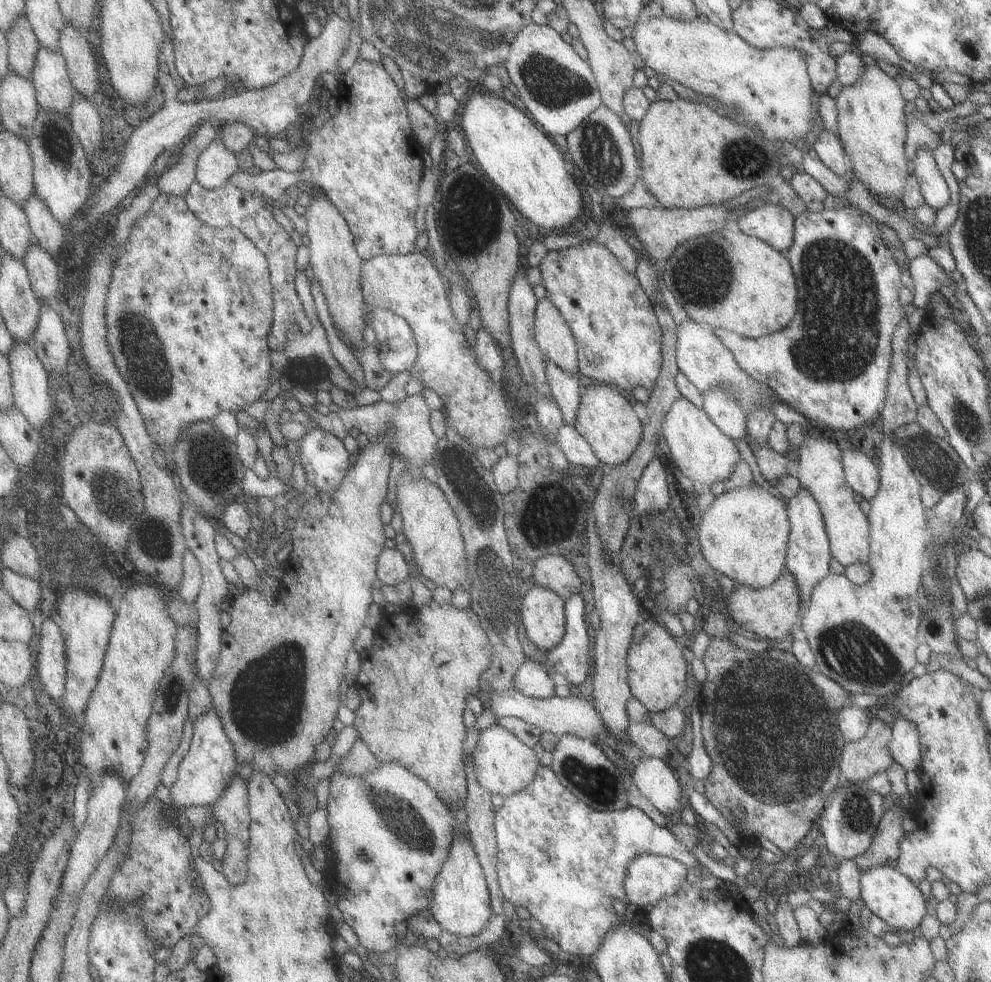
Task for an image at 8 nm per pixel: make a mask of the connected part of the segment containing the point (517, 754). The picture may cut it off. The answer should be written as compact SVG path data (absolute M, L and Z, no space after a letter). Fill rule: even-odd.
M498 724L480 731L473 759L477 766L480 786L489 790L491 794L501 794L504 798L526 789L535 780L540 769L540 762L534 749L528 748L526 744L518 740L517 736Z

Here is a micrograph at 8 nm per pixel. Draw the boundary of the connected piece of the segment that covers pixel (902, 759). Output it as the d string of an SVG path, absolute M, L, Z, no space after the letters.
M900 717L895 718L893 725L888 743L890 756L904 770L918 770L921 763L921 752L916 726L913 722Z

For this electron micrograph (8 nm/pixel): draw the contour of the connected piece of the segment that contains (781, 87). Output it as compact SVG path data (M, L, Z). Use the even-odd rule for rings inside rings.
M665 14L662 16L654 17L642 17L638 18L635 22L634 33L632 38L634 38L634 42L636 44L636 51L643 58L646 63L646 69L650 74L656 74L661 79L668 80L669 82L679 82L682 86L686 86L686 88L690 88L690 90L694 90L698 94L702 94L702 96L708 96L712 105L715 105L718 110L720 110L723 105L726 108L740 108L740 114L742 114L742 118L738 116L738 114L730 113L732 118L736 118L738 122L743 122L745 125L754 127L758 130L762 128L762 130L772 130L774 132L774 136L776 138L780 138L784 144L792 144L796 141L800 141L801 139L808 138L808 133L816 133L814 130L817 127L822 127L822 120L819 113L817 113L817 106L813 101L813 88L809 79L809 74L807 71L807 64L803 54L800 54L796 49L788 49L784 47L774 47L771 49L756 49L753 46L750 46L745 40L742 40L740 36L738 36L732 29L723 29L719 26L716 26L713 22L704 22L700 19L700 17L696 17L691 21L681 21L672 17L667 17Z

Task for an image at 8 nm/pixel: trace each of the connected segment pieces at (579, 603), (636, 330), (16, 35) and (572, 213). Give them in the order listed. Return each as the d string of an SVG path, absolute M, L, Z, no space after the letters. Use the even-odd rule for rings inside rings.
M575 593L565 600L565 633L562 640L544 656L547 663L560 672L569 685L583 685L590 674L592 657L588 628L586 627L585 602Z
M583 240L579 245L571 246L566 249L559 249L547 252L542 259L542 262L537 266L541 272L541 283L546 289L546 298L560 311L562 318L568 323L572 331L576 346L577 346L577 359L579 362L580 374L588 376L596 383L615 386L620 391L632 391L637 386L643 386L651 391L654 388L657 376L663 365L663 340L662 331L657 321L653 304L650 302L649 296L644 292L643 286L639 283L634 273L628 272L618 259L610 252L604 245L598 244L593 240Z
M23 15L7 36L11 46L11 67L20 76L33 82L41 45L30 19Z
M475 90L463 112L460 130L469 139L478 164L500 186L522 216L542 228L570 226L582 214L582 194L564 167L560 150L538 124L506 99Z

